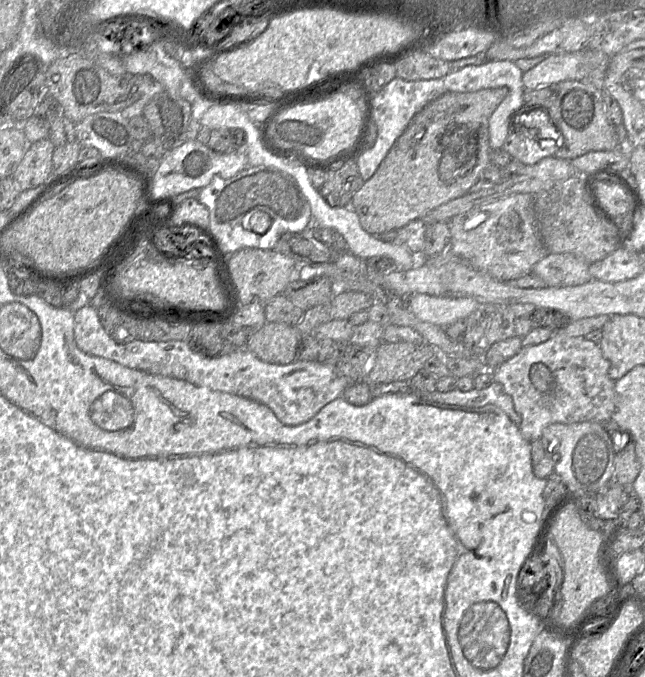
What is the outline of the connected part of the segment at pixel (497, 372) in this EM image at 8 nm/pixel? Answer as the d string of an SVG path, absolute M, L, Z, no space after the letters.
M556 333L544 343L525 346L509 360L492 371L495 382L502 385L521 417L520 431L529 441L540 440L543 430L555 423L572 424L598 422L608 425L616 410L615 381L609 377L610 362L603 356L600 347L583 336L571 337Z

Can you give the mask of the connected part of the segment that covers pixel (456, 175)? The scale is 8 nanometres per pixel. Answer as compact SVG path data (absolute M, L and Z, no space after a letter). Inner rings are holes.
M506 87L470 93L447 93L418 113L393 145L375 174L364 182L352 198L351 208L357 213L363 229L373 236L400 230L412 221L425 218L435 208L469 193L471 187L479 181L482 171L491 164L489 118L507 94Z

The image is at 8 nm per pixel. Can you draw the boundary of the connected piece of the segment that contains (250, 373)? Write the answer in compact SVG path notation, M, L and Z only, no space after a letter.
M90 305L74 313L74 338L78 348L86 354L113 360L128 368L140 370L153 375L160 375L185 380L196 386L239 395L269 407L278 420L287 426L302 424L314 417L325 405L341 397L350 385L349 380L336 371L336 367L322 364L316 360L296 360L287 365L276 365L262 361L248 349L237 351L217 358L195 353L186 341L144 342L134 340L126 344L117 343L102 326L97 309Z

